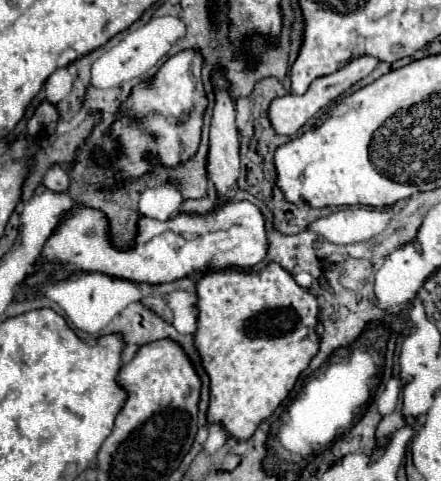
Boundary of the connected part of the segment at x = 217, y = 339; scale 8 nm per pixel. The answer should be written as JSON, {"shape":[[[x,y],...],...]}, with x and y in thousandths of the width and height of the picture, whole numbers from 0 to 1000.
{"shape":[[[608,547],[594,568],[585,563],[571,563],[571,559],[512,559],[512,563],[494,563],[494,568],[472,568],[472,572],[458,572],[449,593],[444,593],[444,605],[449,605],[449,684],[444,684],[444,721],[458,738],[458,759],[467,767],[467,775],[476,780],[476,846],[472,846],[472,875],[476,879],[503,879],[508,892],[517,896],[522,909],[531,913],[562,913],[571,909],[571,900],[580,896],[580,888],[608,871],[626,846],[653,825],[653,817],[662,813],[671,788],[680,784],[680,775],[698,763],[698,755],[712,746],[712,738],[721,734],[721,717],[726,717],[726,696],[717,692],[717,676],[721,676],[721,651],[726,651],[726,638],[721,638],[721,626],[717,626],[717,613],[707,613],[698,601],[680,597],[667,576],[630,547]]]}

